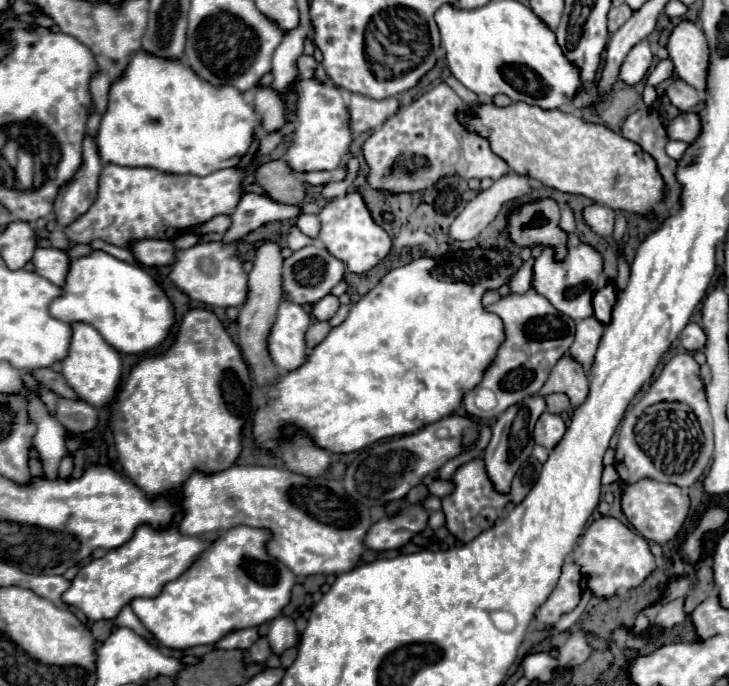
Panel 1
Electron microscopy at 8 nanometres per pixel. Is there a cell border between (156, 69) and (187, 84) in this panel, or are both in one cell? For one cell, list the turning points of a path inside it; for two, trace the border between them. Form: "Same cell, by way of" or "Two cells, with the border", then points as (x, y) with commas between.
Same cell, by way of (156, 79), (174, 78)

